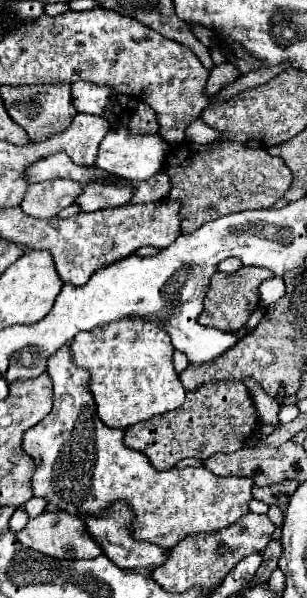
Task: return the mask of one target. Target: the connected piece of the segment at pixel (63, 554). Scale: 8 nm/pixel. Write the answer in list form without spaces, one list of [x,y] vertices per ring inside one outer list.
[[[56,510],[56,512],[42,512],[40,516],[36,518],[30,518],[30,522],[20,530],[16,532],[16,538],[32,548],[32,550],[38,550],[46,556],[56,556],[56,558],[64,558],[64,560],[76,560],[76,558],[94,558],[94,556],[100,556],[102,554],[102,548],[98,548],[98,544],[94,544],[94,540],[90,538],[86,526],[84,526],[84,520],[80,516],[74,516],[74,514],[68,514],[64,510]]]

